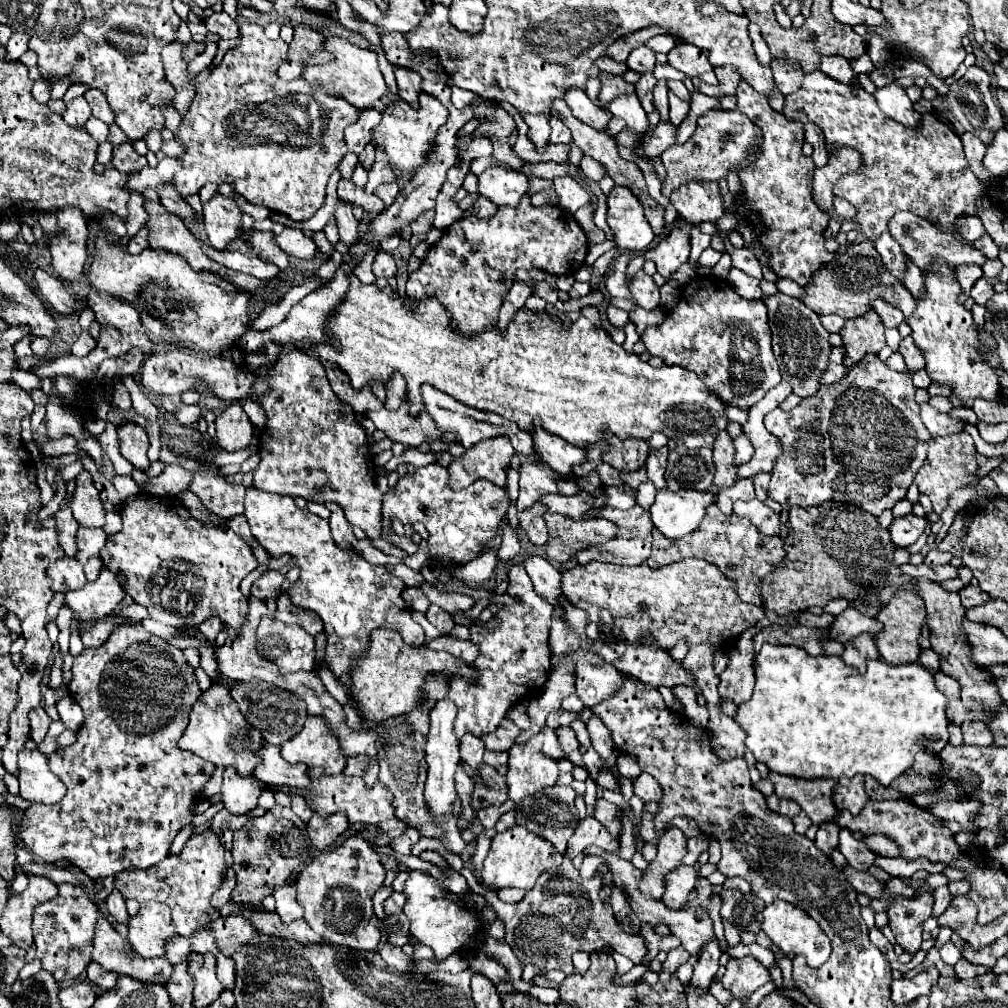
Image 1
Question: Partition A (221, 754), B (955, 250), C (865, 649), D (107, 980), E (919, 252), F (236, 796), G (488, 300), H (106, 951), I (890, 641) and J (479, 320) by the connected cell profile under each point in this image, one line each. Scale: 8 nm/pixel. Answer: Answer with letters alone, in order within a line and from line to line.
A
B E
C
D
F
G J
H
I

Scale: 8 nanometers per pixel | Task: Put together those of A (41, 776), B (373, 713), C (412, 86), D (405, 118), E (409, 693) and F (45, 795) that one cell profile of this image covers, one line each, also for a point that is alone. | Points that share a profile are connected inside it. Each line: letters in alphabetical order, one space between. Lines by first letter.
A F
B E
C
D

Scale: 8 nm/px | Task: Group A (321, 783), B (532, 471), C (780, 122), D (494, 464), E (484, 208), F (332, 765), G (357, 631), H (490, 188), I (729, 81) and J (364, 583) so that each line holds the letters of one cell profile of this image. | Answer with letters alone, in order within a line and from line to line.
A
B
C
D
E
F
G J
H
I

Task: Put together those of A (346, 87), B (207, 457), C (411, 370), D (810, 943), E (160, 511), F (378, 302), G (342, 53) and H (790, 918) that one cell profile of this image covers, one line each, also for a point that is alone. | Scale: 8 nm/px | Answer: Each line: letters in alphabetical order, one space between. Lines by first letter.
A G
B
C F
D H
E

